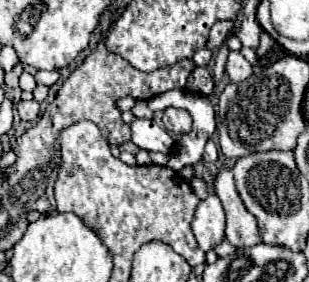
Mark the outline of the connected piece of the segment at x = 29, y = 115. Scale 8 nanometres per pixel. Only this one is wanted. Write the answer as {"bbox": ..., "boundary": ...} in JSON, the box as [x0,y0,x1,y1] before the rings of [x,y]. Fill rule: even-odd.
{"bbox":[17,100,39,122],"boundary":[[[19,100],[17,102],[17,112],[19,112],[23,122],[33,122],[39,116],[39,102],[35,102],[35,100],[29,100],[29,102]]]}

